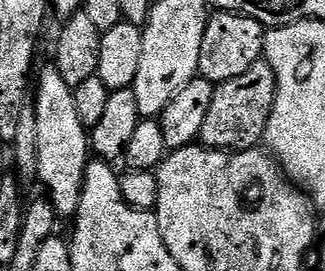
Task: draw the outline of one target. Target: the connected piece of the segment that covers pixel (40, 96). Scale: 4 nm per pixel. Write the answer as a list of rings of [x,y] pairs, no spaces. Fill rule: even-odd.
[[[54,63],[38,69],[33,84],[33,103],[37,126],[37,180],[47,187],[46,199],[60,217],[74,217],[83,196],[83,171],[89,159],[89,132],[77,115],[75,93],[61,78]],[[39,76],[39,81],[38,80]],[[36,83],[36,84],[35,84]]]

